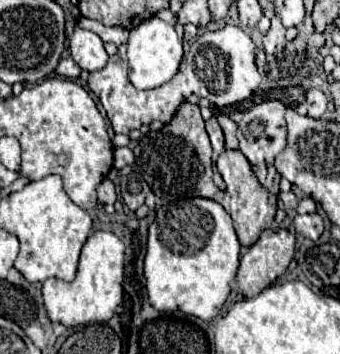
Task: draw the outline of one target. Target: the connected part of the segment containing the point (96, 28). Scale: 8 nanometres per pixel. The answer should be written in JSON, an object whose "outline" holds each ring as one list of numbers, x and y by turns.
{"outline":[[79,18,79,26,81,28,87,28,87,30,93,30,95,34,101,36,103,42,113,42,115,46,127,44,127,38,129,38,129,30,127,28,121,28,121,26,105,26,99,20]]}

